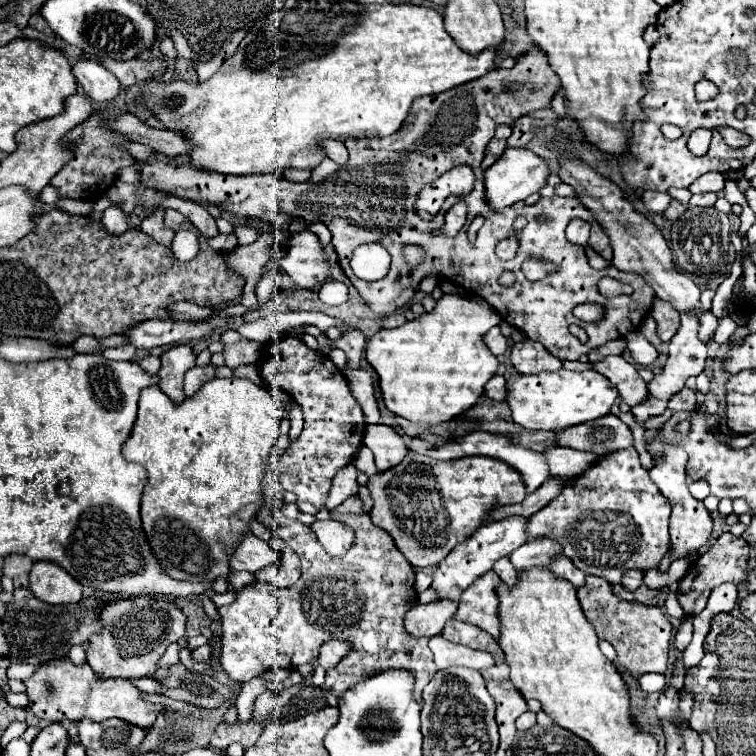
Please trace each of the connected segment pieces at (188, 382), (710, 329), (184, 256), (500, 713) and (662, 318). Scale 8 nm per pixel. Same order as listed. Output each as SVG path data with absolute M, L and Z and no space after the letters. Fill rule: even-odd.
M213 364L191 368L191 370L185 374L185 396L187 396L187 398L193 396L193 394L201 388L201 384L217 378L215 370L217 370L217 366L213 366Z
M711 312L701 314L701 340L707 342L709 336L713 336L717 330L717 316Z
M177 232L173 240L173 252L179 260L193 260L199 254L199 240L193 232Z
M497 684L495 688L505 688L505 690L489 690L493 694L493 700L497 704L497 724L499 724L499 736L501 736L501 744L505 744L505 732L509 732L509 746L515 740L517 728L515 728L515 720L527 712L527 704L523 700L523 696L517 692L517 688L505 686L505 684Z
M655 298L653 308L651 308L651 316L657 322L657 336L663 342L669 342L673 338L673 334L677 332L677 320L679 320L677 310L671 304L667 304L665 300Z

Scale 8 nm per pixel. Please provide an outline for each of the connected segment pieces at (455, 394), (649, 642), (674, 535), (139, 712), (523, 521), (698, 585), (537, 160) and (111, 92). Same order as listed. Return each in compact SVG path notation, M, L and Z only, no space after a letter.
M445 294L431 312L393 330L379 330L367 340L367 360L379 374L385 406L415 424L439 424L465 414L495 376L499 358L487 348L483 336L501 322L489 304Z
M587 576L585 584L577 590L585 618L593 624L597 636L607 640L617 650L619 664L639 680L645 672L665 672L671 646L671 624L659 606L621 600L605 578Z
M669 446L665 448L665 456L661 460L653 460L653 468L651 468L651 480L657 484L657 488L661 490L661 494L671 502L671 520L669 520L669 534L671 534L671 558L685 558L693 552L697 552L699 548L703 548L709 538L711 538L711 528L713 528L713 520L709 510L705 508L705 504L697 498L691 496L689 488L687 488L687 472L685 472L685 464L687 464L687 456L683 448L675 448Z
M59 658L43 664L29 680L27 680L27 696L31 712L47 722L63 722L63 720L83 720L89 718L93 722L103 722L109 718L121 718L129 724L151 728L159 714L167 712L163 704L151 704L143 700L143 692L131 684L131 680L97 680L91 672L89 664L75 666L67 658Z
M507 516L503 520L495 520L487 526L481 526L473 536L469 536L469 540L457 544L457 548L453 548L453 552L449 552L445 556L445 560L441 562L441 566L437 566L437 570L433 572L433 582L429 586L429 590L433 590L437 594L437 600L459 600L461 594L485 572L489 572L495 564L495 560L509 556L515 548L519 548L521 544L525 544L527 538L527 516Z
M723 532L711 546L711 550L707 550L705 554L701 554L695 562L691 562L685 578L679 582L679 604L683 606L683 610L689 616L695 616L695 612L699 612L701 608L705 608L707 598L711 594L711 590L719 584L731 582L735 586L743 586L747 582L747 566L749 566L749 554L751 548L743 538L733 536L731 532Z
M507 148L503 156L485 172L485 196L495 210L513 206L519 200L525 200L529 194L539 192L549 178L549 166L541 156L529 148Z
M79 58L73 64L73 76L77 78L85 94L95 102L113 100L119 92L119 80L93 58Z

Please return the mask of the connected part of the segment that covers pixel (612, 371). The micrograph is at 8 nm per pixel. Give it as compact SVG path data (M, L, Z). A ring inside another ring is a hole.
M607 356L595 364L595 370L611 380L611 384L619 390L621 402L629 408L649 400L647 382L639 376L637 366L627 362L623 356Z

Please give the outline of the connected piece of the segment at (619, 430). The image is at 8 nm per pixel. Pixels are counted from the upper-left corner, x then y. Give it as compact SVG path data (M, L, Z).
M607 414L589 424L577 424L573 428L557 430L559 446L569 446L575 450L591 450L599 456L605 452L615 452L633 446L631 428L621 422L619 416Z

